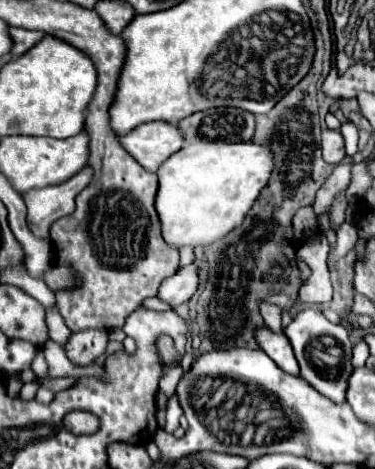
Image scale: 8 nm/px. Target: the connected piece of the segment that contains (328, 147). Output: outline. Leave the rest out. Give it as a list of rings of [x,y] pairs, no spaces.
[[[322,131],[322,157],[330,165],[338,165],[344,159],[344,139],[340,131]]]

